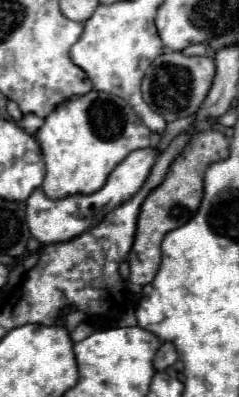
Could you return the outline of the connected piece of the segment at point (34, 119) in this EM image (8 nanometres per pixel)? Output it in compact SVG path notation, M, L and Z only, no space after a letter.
M25 114L23 120L17 122L17 124L21 124L21 128L25 128L25 132L35 134L37 128L43 124L43 118L39 118L39 116L35 116L35 114Z

